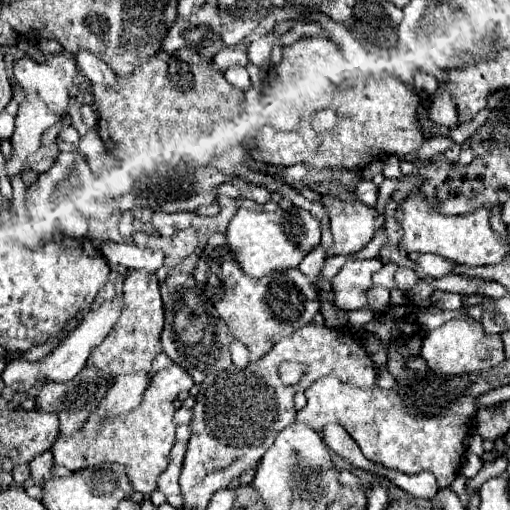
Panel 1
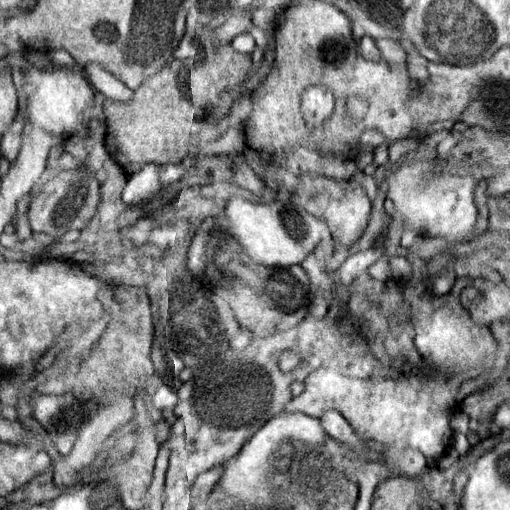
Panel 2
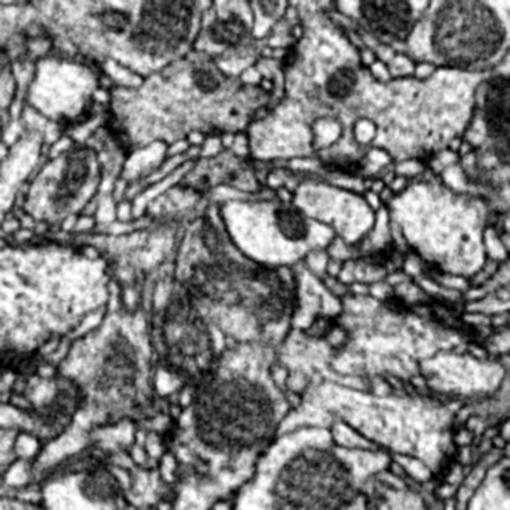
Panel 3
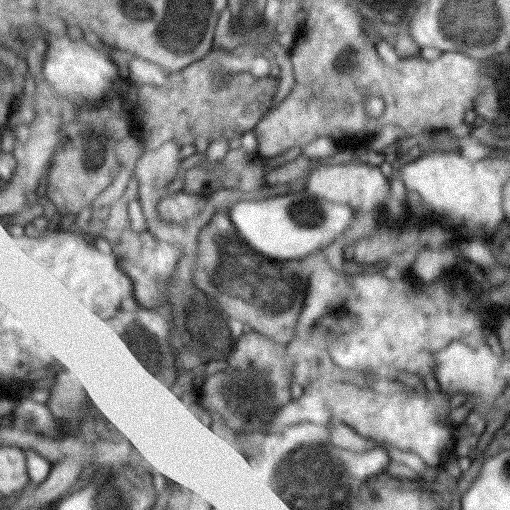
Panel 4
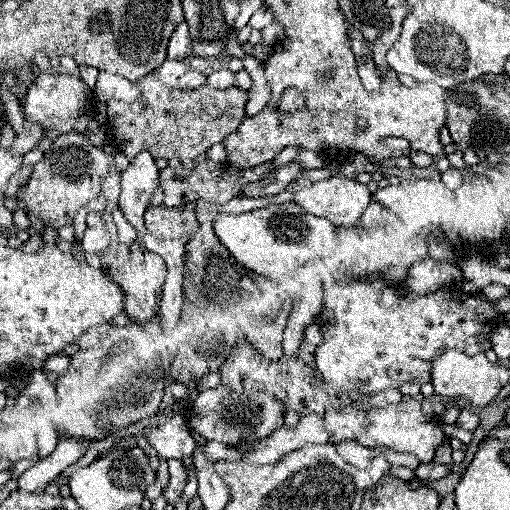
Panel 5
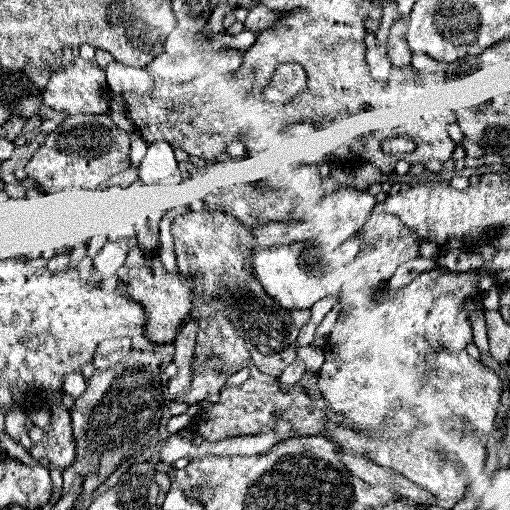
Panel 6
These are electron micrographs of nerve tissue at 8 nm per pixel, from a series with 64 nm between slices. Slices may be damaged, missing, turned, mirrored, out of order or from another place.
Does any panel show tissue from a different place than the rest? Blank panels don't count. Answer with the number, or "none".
none

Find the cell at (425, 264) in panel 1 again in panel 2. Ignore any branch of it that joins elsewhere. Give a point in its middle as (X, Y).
(431, 246)

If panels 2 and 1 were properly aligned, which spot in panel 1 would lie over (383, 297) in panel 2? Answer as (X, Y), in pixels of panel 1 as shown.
(387, 307)

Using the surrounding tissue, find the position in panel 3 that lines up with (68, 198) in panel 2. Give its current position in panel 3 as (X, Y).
(66, 183)

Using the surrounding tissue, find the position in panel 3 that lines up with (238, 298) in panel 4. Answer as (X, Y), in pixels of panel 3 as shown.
(222, 301)

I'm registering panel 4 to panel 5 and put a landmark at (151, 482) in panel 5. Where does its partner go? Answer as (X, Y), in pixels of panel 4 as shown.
(137, 500)

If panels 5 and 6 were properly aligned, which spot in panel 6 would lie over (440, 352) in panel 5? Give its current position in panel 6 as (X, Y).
(422, 347)

